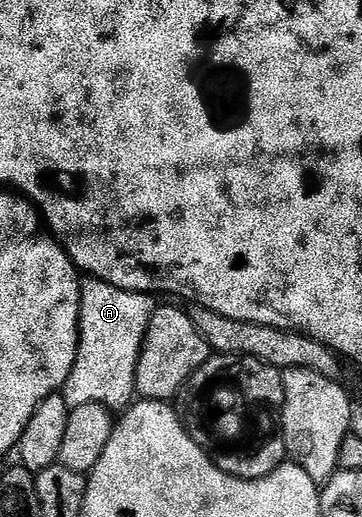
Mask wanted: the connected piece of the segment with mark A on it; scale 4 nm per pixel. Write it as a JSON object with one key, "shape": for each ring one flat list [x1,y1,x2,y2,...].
{"shape":[[101,280,80,281,80,345,70,378,62,389,69,409,100,404,109,410,124,410,136,396,136,367,150,318,158,307,155,295,131,292]]}

